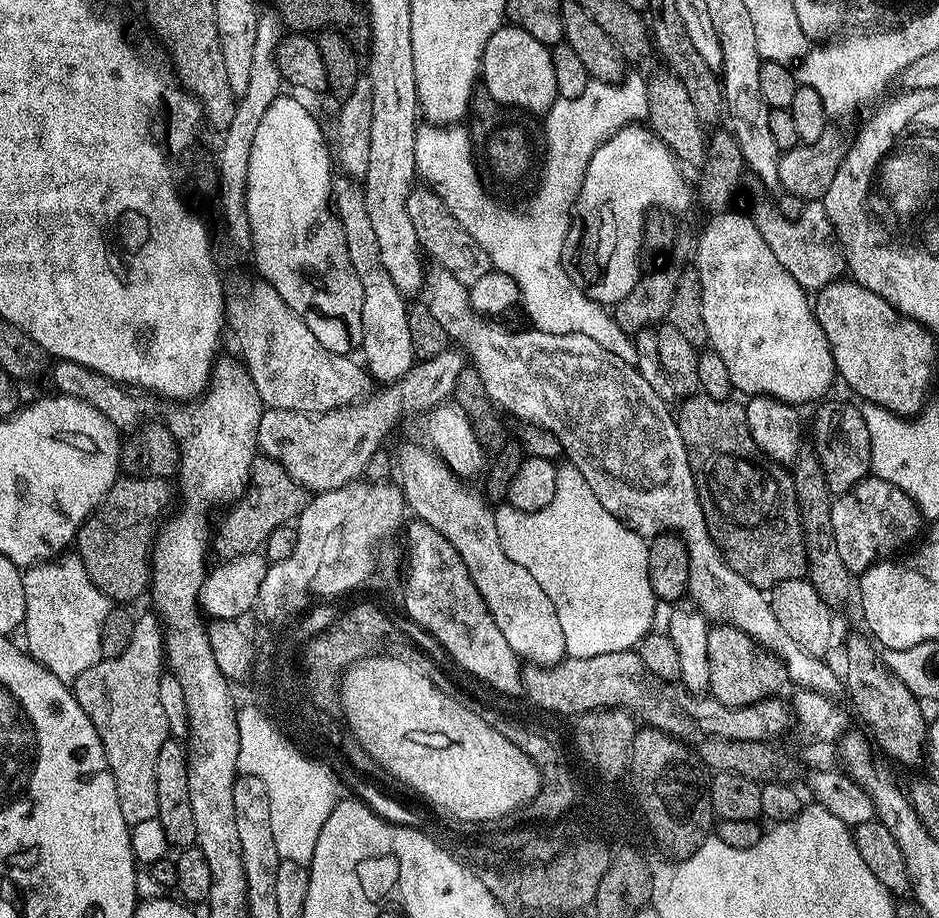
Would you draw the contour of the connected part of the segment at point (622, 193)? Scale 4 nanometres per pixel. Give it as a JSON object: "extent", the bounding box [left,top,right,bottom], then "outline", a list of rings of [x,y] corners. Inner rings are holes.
{"extent":[562,122,694,306],"outline":[[[636,122],[618,130],[594,150],[594,158],[586,166],[562,257],[570,278],[590,299],[615,306],[634,290],[642,275],[640,248],[642,252],[646,217],[653,211],[651,208],[676,210],[672,208],[688,208],[692,200],[694,204],[693,185],[688,185],[680,171],[680,161],[660,137],[651,127]]]}

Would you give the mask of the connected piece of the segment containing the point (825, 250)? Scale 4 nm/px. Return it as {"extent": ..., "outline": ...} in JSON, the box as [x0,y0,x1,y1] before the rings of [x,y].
{"extent":[750,204,846,290],"outline":[[[756,204],[750,209],[752,221],[756,223],[758,234],[774,250],[774,258],[786,266],[788,273],[806,290],[819,290],[841,279],[846,272],[846,256],[838,247],[833,235],[832,219],[819,207],[812,206],[804,211],[800,220],[787,220],[779,207],[768,204]]]}

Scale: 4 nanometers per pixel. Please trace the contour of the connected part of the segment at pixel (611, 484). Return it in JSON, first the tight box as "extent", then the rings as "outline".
{"extent":[426,266,841,694],"outline":[[[439,266],[433,267],[431,271],[427,273],[426,303],[430,314],[434,314],[434,318],[438,318],[438,322],[447,330],[449,337],[451,337],[453,341],[461,340],[461,342],[464,343],[465,347],[463,346],[463,349],[466,351],[467,359],[471,361],[478,370],[478,374],[482,378],[482,382],[488,391],[488,396],[491,398],[492,403],[496,405],[497,409],[503,410],[509,417],[512,415],[517,416],[520,420],[525,420],[523,422],[525,425],[544,428],[550,434],[554,434],[558,438],[567,463],[572,464],[579,470],[582,474],[582,478],[586,478],[590,490],[594,490],[594,498],[598,498],[598,502],[602,502],[602,506],[606,506],[606,510],[610,510],[610,514],[614,514],[627,528],[634,529],[638,535],[645,538],[661,536],[663,532],[674,532],[676,535],[682,537],[686,542],[686,548],[690,554],[690,582],[688,583],[687,595],[690,597],[691,603],[695,604],[696,607],[708,617],[709,621],[734,626],[738,630],[750,634],[750,636],[757,640],[759,644],[763,645],[764,648],[769,648],[786,666],[788,679],[793,685],[800,684],[796,686],[804,690],[823,692],[825,694],[836,694],[839,688],[841,691],[841,677],[840,680],[836,677],[836,672],[827,664],[827,659],[810,654],[802,646],[798,646],[798,642],[794,642],[794,638],[790,638],[790,634],[786,634],[786,630],[782,630],[782,625],[778,623],[778,618],[774,618],[774,610],[772,609],[765,589],[746,582],[746,578],[742,578],[742,574],[735,572],[722,558],[722,554],[718,550],[714,538],[710,538],[710,530],[706,526],[706,518],[702,514],[698,490],[696,489],[696,483],[694,482],[692,471],[690,470],[688,451],[682,442],[682,434],[676,425],[676,416],[673,415],[673,413],[668,413],[667,410],[664,409],[667,408],[665,400],[651,388],[650,382],[646,382],[646,378],[642,378],[642,374],[636,367],[626,363],[622,358],[618,358],[618,354],[610,354],[610,350],[606,350],[606,346],[594,342],[594,338],[586,338],[586,334],[546,334],[545,332],[537,332],[535,330],[527,330],[528,332],[511,332],[510,329],[503,328],[500,324],[487,324],[489,321],[481,318],[475,309],[472,308],[469,289],[466,285],[462,282],[458,282],[458,278],[454,278],[449,272],[445,272],[444,269]]]}

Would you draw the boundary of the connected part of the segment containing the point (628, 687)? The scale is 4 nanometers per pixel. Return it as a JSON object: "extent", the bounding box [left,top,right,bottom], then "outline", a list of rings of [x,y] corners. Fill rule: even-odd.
{"extent":[522,651,676,726],"outline":[[[639,651],[611,652],[610,654],[594,654],[594,658],[578,658],[573,656],[559,660],[556,664],[532,664],[522,672],[524,678],[523,695],[528,695],[540,708],[559,714],[564,708],[573,708],[577,714],[594,711],[596,708],[622,708],[635,714],[645,725],[660,726],[664,720],[664,700],[672,700],[676,692],[671,683],[659,680],[642,662]]]}

